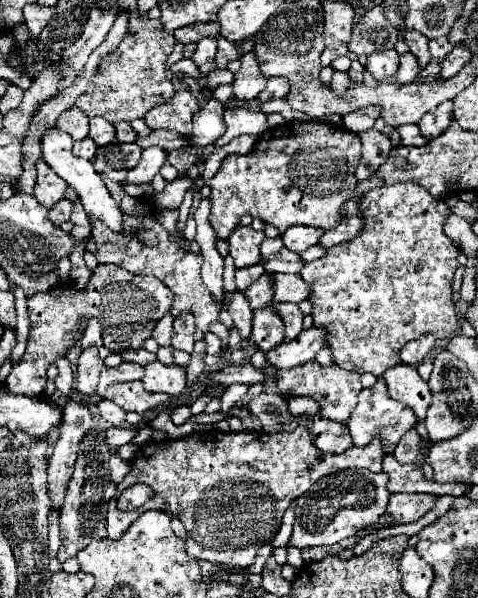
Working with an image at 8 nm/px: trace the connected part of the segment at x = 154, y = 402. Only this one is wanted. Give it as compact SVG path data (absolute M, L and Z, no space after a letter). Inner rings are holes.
M124 382L124 384L112 384L112 388L108 388L106 398L116 402L120 408L124 408L126 412L134 410L138 414L146 414L152 408L158 408L162 404L170 404L172 396L168 394L154 394L144 390L142 382Z

